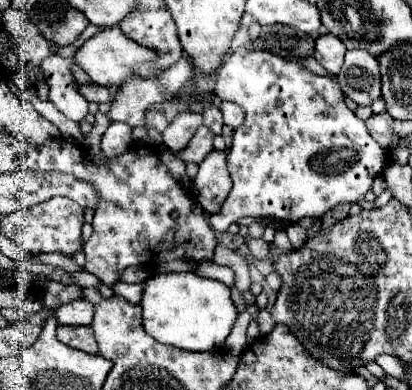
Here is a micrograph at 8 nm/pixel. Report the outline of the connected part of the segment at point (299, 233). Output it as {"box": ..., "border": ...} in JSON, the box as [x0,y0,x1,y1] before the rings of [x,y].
{"box":[286,224,308,248],"border":[[[290,224],[286,228],[286,234],[288,234],[288,238],[290,238],[290,242],[292,242],[294,248],[300,248],[306,242],[306,238],[308,238],[306,228],[302,228],[300,224]]]}

